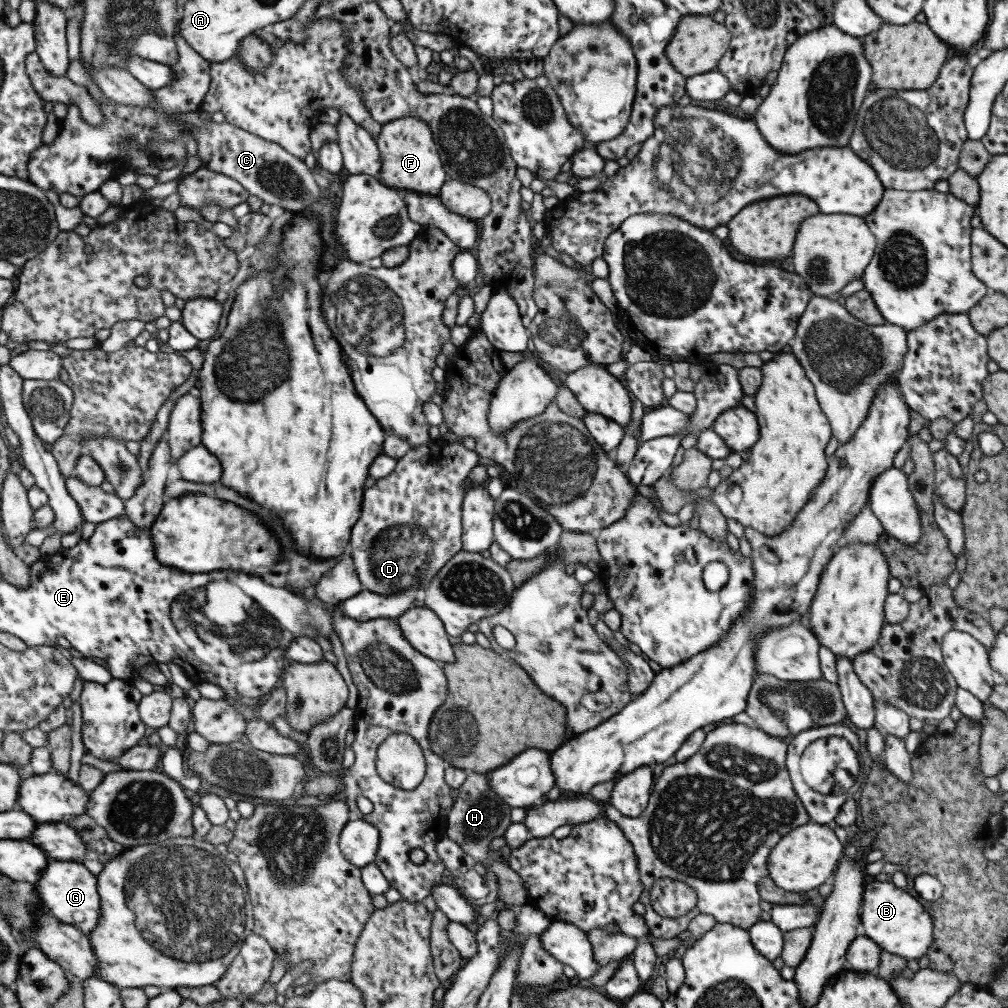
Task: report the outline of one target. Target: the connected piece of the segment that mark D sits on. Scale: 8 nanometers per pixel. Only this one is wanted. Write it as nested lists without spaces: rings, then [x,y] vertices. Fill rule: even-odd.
[[[439,440],[438,443],[430,442],[426,447],[416,446],[415,448],[409,449],[399,460],[396,460],[395,468],[393,468],[387,476],[377,479],[371,487],[363,489],[360,502],[361,510],[358,519],[351,527],[350,542],[347,549],[347,552],[350,554],[351,558],[353,558],[353,568],[355,568],[356,575],[363,586],[363,590],[368,590],[375,594],[388,595],[396,593],[413,583],[417,583],[421,591],[427,588],[427,584],[429,584],[431,577],[441,569],[441,566],[444,566],[445,562],[449,561],[449,558],[452,558],[456,552],[460,551],[461,501],[464,497],[464,492],[473,487],[473,484],[470,484],[468,488],[463,487],[463,482],[465,482],[465,476],[467,476],[471,468],[477,465],[478,458],[479,456],[474,450],[463,447],[459,440],[452,444],[442,440]]]

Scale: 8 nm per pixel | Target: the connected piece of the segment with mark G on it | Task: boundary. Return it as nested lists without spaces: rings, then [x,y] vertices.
[[[75,861],[47,862],[36,881],[36,894],[48,913],[63,924],[71,925],[86,935],[95,927],[99,917],[99,896],[95,876]]]

